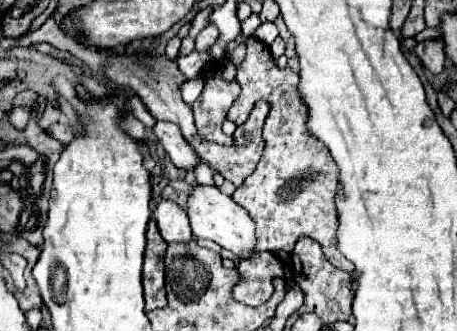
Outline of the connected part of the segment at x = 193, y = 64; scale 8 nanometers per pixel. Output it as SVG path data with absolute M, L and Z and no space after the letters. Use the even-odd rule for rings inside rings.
M191 52L190 54L179 57L176 61L180 71L187 79L195 79L202 77L202 68L206 68L206 64L210 64L212 56L208 52Z

